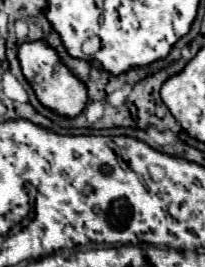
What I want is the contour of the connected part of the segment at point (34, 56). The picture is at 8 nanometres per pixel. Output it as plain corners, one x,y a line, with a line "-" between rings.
29,41
23,43
19,47
19,61
23,67
23,75
25,79
33,85
37,99
45,105
51,107
53,111
67,115
67,117
75,117
83,111
85,103
87,103
87,87
83,81
77,81
77,77
73,77
73,73
69,71
69,67
65,67
59,61
59,55
55,49
49,49
49,45
45,45
45,41

